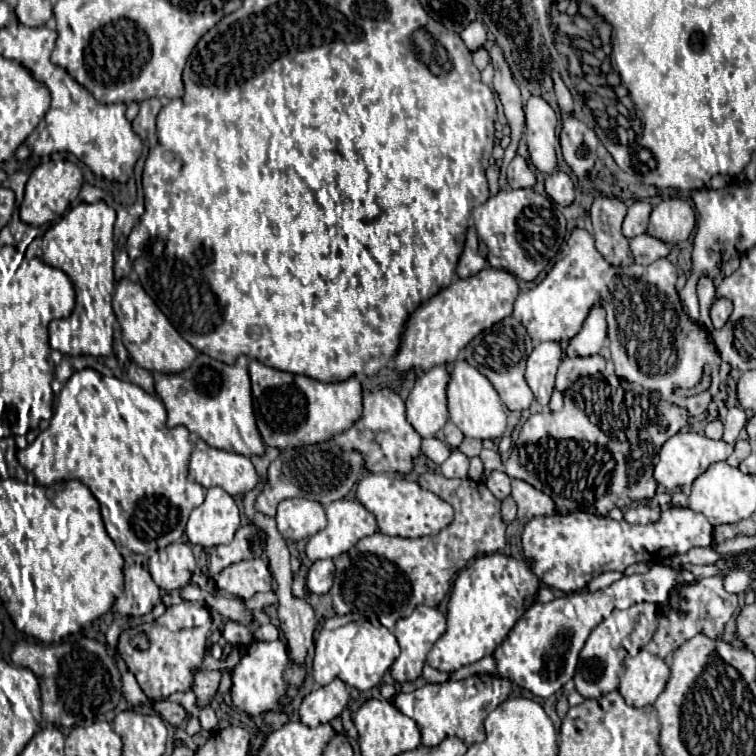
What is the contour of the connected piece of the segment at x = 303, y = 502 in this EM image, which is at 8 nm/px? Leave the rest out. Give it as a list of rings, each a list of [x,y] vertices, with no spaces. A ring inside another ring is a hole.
[[[284,499],[276,513],[278,531],[288,541],[312,537],[326,527],[324,507],[310,499]]]

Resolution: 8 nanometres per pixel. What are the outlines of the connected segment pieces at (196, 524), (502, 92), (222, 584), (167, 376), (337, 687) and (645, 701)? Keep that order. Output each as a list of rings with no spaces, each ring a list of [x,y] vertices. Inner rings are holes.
[[[212,487],[206,491],[206,501],[192,509],[186,535],[194,545],[214,547],[230,543],[238,527],[240,509],[236,501],[222,487]]]
[[[492,45],[490,49],[490,57],[492,57],[492,65],[494,65],[494,91],[498,93],[500,101],[502,101],[502,107],[504,107],[504,113],[506,113],[506,119],[508,119],[508,125],[512,129],[512,143],[508,145],[508,149],[505,149],[503,156],[503,166],[500,167],[500,188],[504,188],[507,183],[506,168],[510,165],[510,161],[514,159],[516,151],[518,151],[518,145],[520,145],[520,139],[524,135],[524,129],[526,129],[526,123],[524,123],[524,111],[522,111],[522,99],[520,99],[520,89],[518,85],[514,83],[512,79],[512,73],[504,61],[504,55],[502,55],[502,49],[498,45]]]
[[[248,559],[226,567],[216,585],[234,597],[250,599],[254,593],[272,589],[272,575],[264,559]]]
[[[198,353],[194,363],[182,373],[162,373],[156,377],[156,395],[162,399],[168,419],[166,427],[184,425],[190,433],[210,443],[210,447],[234,451],[240,455],[262,455],[264,443],[256,429],[252,411],[252,391],[248,377],[248,359],[226,365],[204,353]]]
[[[334,679],[330,685],[320,687],[302,699],[300,721],[308,727],[330,723],[334,717],[338,717],[344,711],[348,701],[350,701],[348,687],[340,679]]]
[[[642,649],[636,657],[626,657],[624,665],[626,669],[618,687],[624,701],[632,707],[652,705],[670,675],[666,661]]]

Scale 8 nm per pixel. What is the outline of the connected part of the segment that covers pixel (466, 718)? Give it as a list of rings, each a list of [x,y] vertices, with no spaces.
[[[474,675],[462,681],[446,681],[442,685],[424,685],[420,689],[416,689],[414,693],[398,693],[392,703],[408,717],[414,717],[414,721],[420,727],[422,733],[422,745],[426,747],[436,747],[438,743],[442,743],[442,739],[456,735],[460,737],[466,745],[474,745],[478,741],[484,739],[484,719],[490,711],[494,711],[494,707],[498,707],[498,703],[502,703],[508,695],[512,693],[512,683],[494,675]]]

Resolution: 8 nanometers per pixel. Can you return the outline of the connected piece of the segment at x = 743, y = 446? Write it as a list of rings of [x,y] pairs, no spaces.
[[[736,441],[736,451],[728,457],[728,465],[732,465],[732,467],[738,467],[738,463],[742,461],[742,459],[746,459],[750,455],[750,445],[748,445],[748,441]]]

